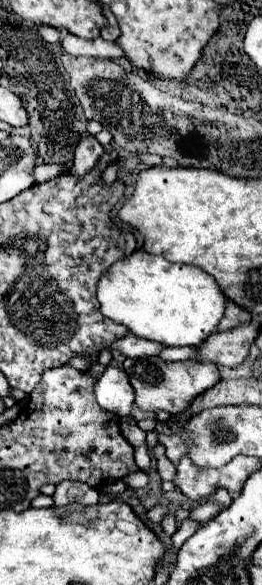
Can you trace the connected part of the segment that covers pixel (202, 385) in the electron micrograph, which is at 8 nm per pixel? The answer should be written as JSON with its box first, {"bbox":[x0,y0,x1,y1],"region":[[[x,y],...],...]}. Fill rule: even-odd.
{"bbox":[122,357,220,415],"region":[[[128,357],[122,363],[124,371],[130,377],[130,383],[136,391],[136,405],[144,411],[156,411],[164,409],[170,415],[176,415],[176,411],[184,411],[194,397],[198,397],[208,387],[216,385],[220,381],[218,367],[208,361],[198,359],[186,359],[186,361],[164,361],[160,357]]]}

